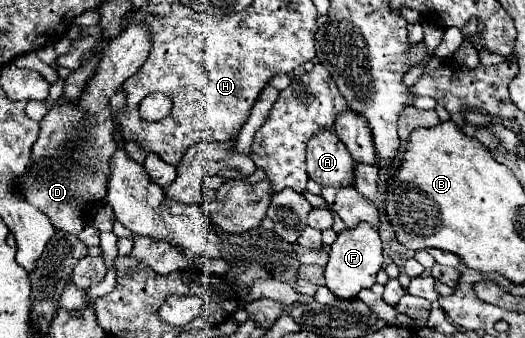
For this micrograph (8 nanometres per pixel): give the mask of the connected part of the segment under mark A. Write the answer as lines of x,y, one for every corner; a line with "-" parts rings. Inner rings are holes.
321,130
307,144
307,174
319,186
353,186
355,162
333,130

